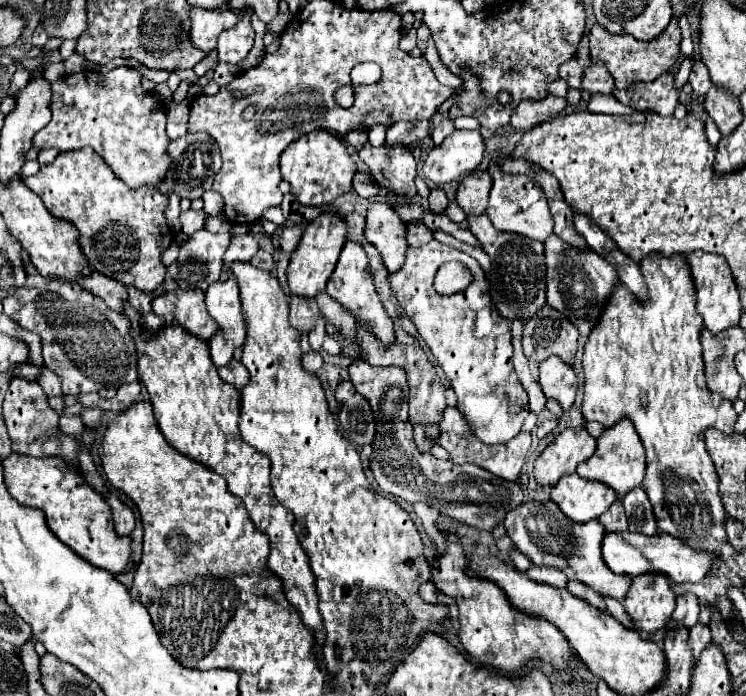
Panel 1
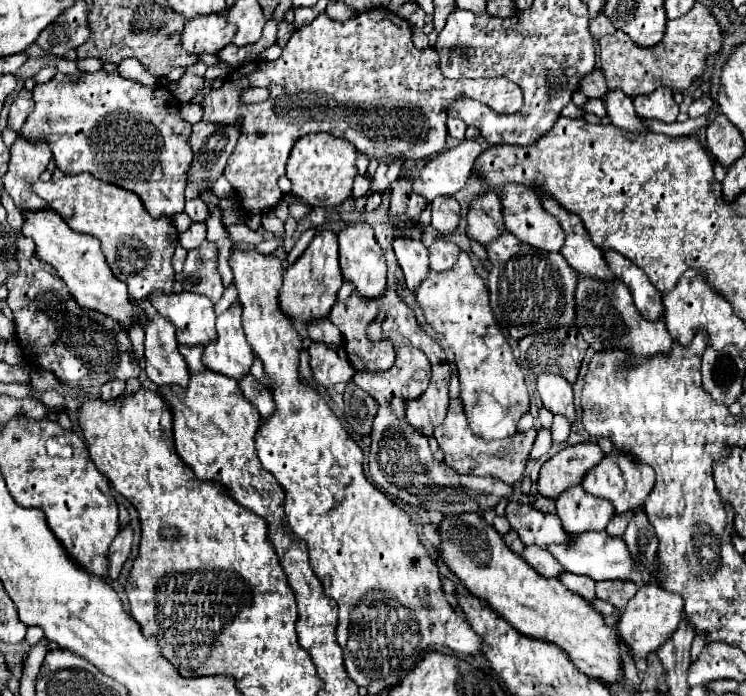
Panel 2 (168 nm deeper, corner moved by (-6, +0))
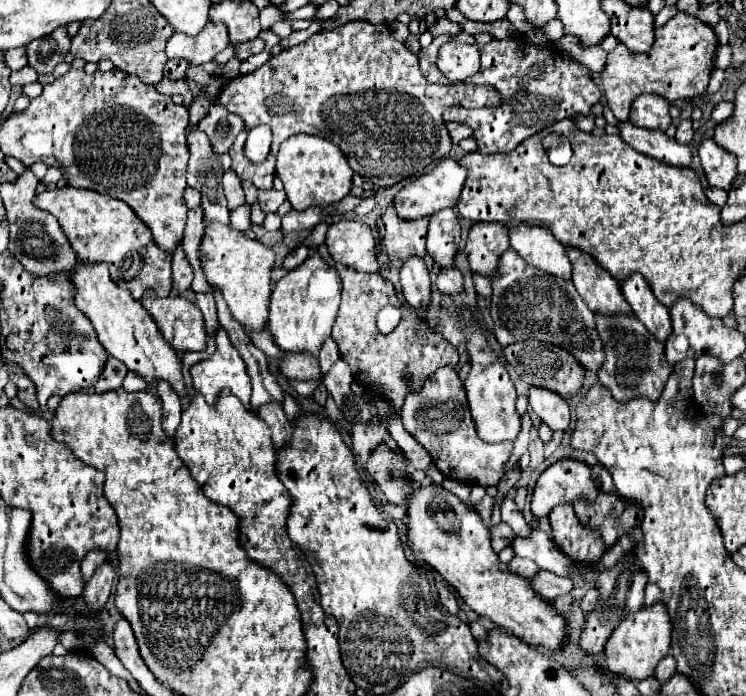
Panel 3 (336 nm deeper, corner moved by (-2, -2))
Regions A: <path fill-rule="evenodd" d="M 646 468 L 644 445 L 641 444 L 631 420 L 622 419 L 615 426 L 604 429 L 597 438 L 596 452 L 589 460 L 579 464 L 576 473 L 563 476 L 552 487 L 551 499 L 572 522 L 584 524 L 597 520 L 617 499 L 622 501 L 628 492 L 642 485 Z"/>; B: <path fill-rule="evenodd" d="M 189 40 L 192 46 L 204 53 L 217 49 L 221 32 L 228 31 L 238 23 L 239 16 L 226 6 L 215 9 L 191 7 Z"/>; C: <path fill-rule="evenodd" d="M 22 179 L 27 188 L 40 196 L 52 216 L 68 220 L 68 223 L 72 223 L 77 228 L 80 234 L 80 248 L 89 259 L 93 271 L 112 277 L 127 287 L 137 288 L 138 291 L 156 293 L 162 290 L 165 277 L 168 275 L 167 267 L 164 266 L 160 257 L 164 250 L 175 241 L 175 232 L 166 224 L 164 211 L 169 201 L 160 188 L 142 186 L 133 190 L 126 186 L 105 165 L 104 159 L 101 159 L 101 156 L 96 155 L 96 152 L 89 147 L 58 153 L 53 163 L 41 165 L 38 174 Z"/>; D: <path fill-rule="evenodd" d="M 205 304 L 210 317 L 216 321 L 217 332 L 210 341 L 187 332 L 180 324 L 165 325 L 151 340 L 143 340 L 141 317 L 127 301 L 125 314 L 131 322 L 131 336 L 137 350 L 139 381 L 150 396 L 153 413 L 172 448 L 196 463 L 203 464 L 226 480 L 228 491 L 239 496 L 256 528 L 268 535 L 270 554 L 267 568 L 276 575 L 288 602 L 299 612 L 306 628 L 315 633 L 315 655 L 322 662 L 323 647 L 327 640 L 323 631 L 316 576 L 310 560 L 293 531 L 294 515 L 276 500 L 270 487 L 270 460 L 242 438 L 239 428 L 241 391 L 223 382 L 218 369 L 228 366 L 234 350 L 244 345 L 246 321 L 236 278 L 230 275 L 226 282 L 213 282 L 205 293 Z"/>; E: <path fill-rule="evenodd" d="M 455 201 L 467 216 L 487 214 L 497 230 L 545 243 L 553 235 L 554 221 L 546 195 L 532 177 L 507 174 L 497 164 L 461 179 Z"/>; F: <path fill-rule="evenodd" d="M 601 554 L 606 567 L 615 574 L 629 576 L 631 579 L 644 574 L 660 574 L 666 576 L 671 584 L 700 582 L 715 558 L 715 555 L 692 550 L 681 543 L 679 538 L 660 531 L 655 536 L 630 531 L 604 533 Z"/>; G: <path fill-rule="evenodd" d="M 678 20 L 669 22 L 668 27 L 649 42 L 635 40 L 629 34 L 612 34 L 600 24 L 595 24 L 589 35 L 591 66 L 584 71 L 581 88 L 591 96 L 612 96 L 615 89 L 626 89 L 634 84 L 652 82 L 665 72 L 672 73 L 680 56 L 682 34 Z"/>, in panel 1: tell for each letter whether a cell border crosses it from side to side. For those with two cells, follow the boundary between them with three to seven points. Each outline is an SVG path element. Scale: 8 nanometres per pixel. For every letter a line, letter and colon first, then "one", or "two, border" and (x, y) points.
A: two, border (576, 473), (586, 479), (605, 483), (615, 492), (617, 498)
B: one
C: one
D: two, border (208, 341), (209, 358), (217, 369)
E: two, border (487, 170), (491, 178), (491, 187), (485, 212)
F: one
G: two, border (592, 62), (600, 62), (604, 66), (612, 77), (615, 88)

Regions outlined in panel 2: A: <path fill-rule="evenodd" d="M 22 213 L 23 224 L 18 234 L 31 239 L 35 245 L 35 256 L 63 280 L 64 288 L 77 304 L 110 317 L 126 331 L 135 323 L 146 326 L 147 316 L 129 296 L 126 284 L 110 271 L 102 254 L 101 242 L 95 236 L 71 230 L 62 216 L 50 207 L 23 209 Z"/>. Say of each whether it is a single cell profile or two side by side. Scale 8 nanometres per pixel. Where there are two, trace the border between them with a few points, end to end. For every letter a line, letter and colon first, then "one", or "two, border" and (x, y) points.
A: one

